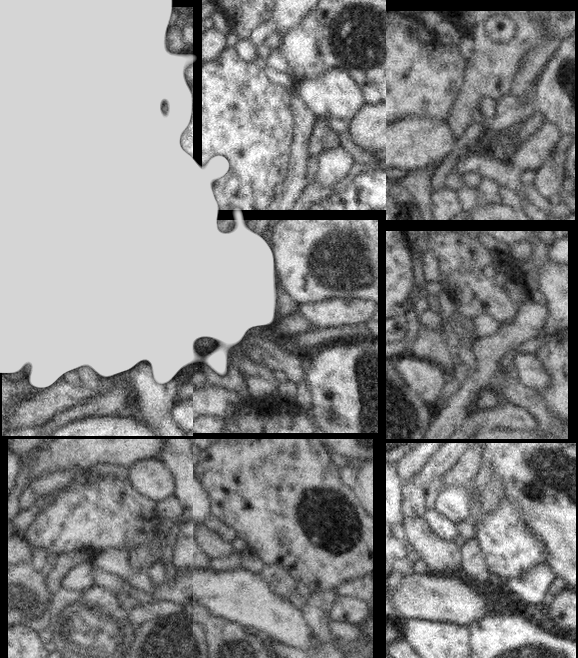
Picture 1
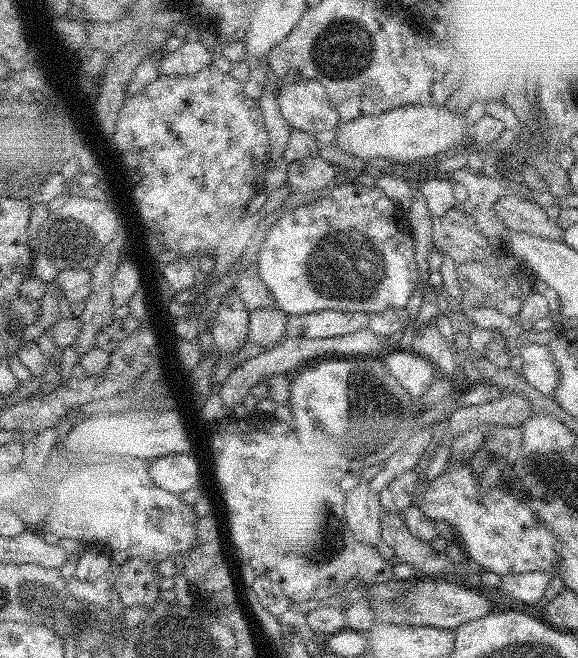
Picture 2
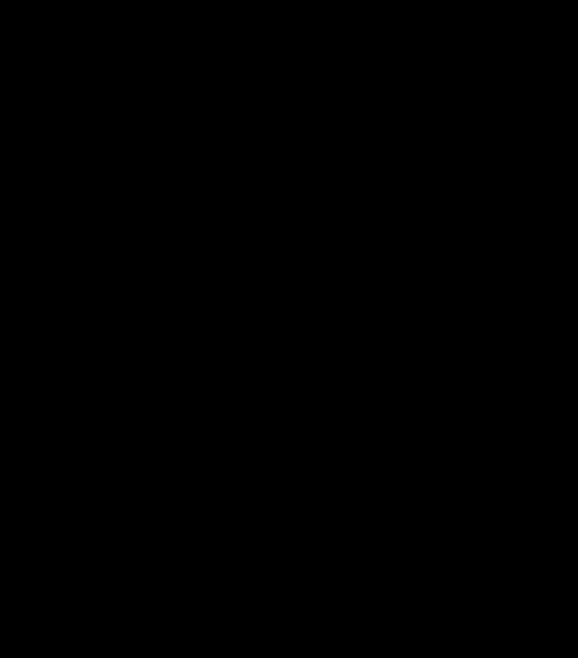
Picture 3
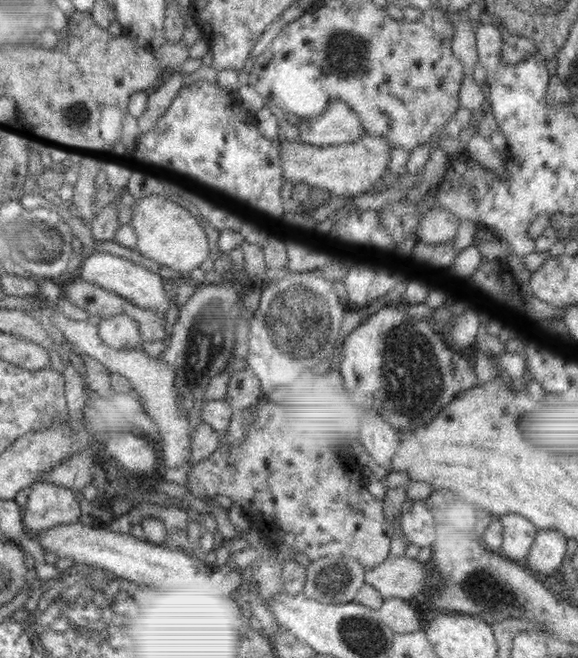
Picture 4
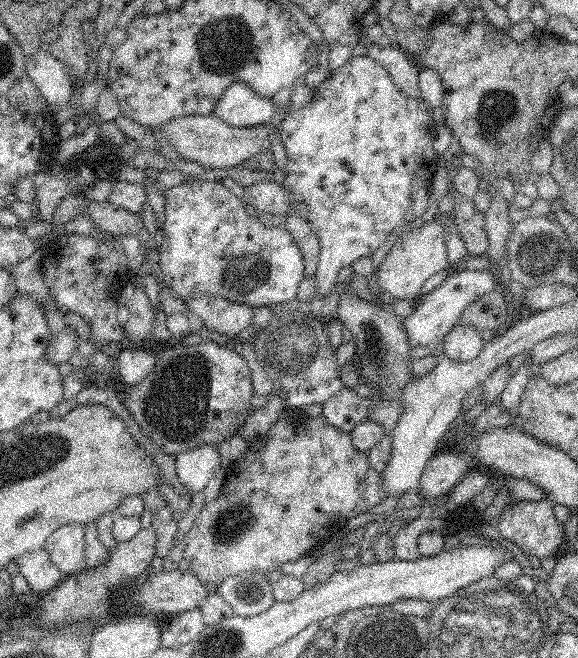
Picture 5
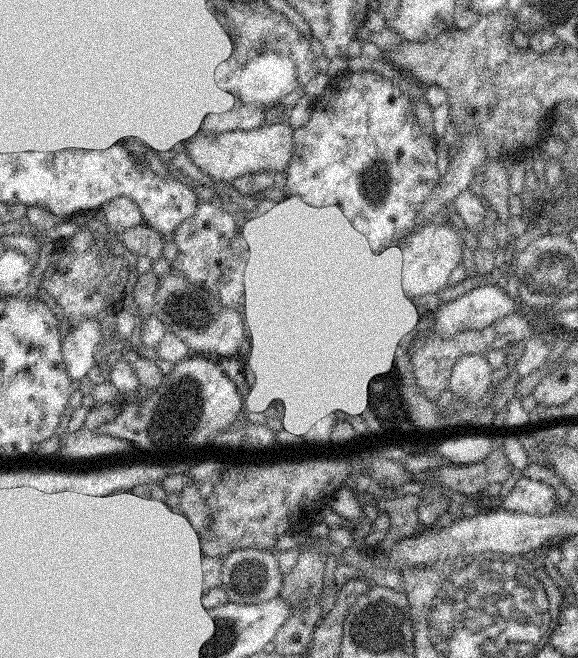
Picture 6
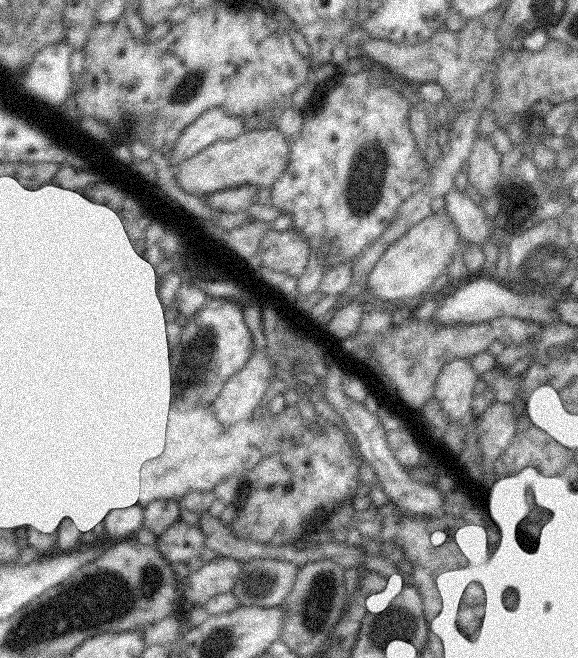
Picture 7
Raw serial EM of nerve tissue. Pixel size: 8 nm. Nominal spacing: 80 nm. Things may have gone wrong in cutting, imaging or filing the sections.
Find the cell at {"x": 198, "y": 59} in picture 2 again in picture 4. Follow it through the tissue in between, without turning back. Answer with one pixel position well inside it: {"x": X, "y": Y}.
{"x": 159, "y": 103}

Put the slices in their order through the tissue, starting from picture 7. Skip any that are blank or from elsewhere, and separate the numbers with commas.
7, 6, 4, 5, 1, 2

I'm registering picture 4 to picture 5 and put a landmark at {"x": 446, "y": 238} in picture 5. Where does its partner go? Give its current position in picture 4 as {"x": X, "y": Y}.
{"x": 139, "y": 220}

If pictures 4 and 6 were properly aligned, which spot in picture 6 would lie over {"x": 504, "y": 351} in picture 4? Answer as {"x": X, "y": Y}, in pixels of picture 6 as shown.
{"x": 87, "y": 401}

